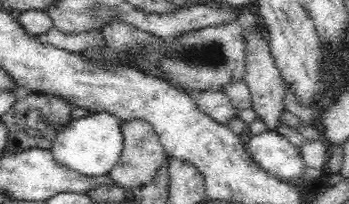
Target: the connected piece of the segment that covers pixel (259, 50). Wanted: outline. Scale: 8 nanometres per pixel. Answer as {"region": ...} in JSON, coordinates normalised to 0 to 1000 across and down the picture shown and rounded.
{"region":[[[745,152],[711,162],[702,176],[702,201],[708,206],[702,225],[702,250],[708,255],[702,294],[708,348],[699,368],[699,397],[722,466],[725,539],[756,613],[762,613],[768,642],[802,657],[794,642],[794,623],[814,608],[805,598],[805,574],[819,544],[814,485],[822,456],[822,412],[808,392],[802,348],[788,319],[785,279],[774,255],[771,216],[756,201]]]}

